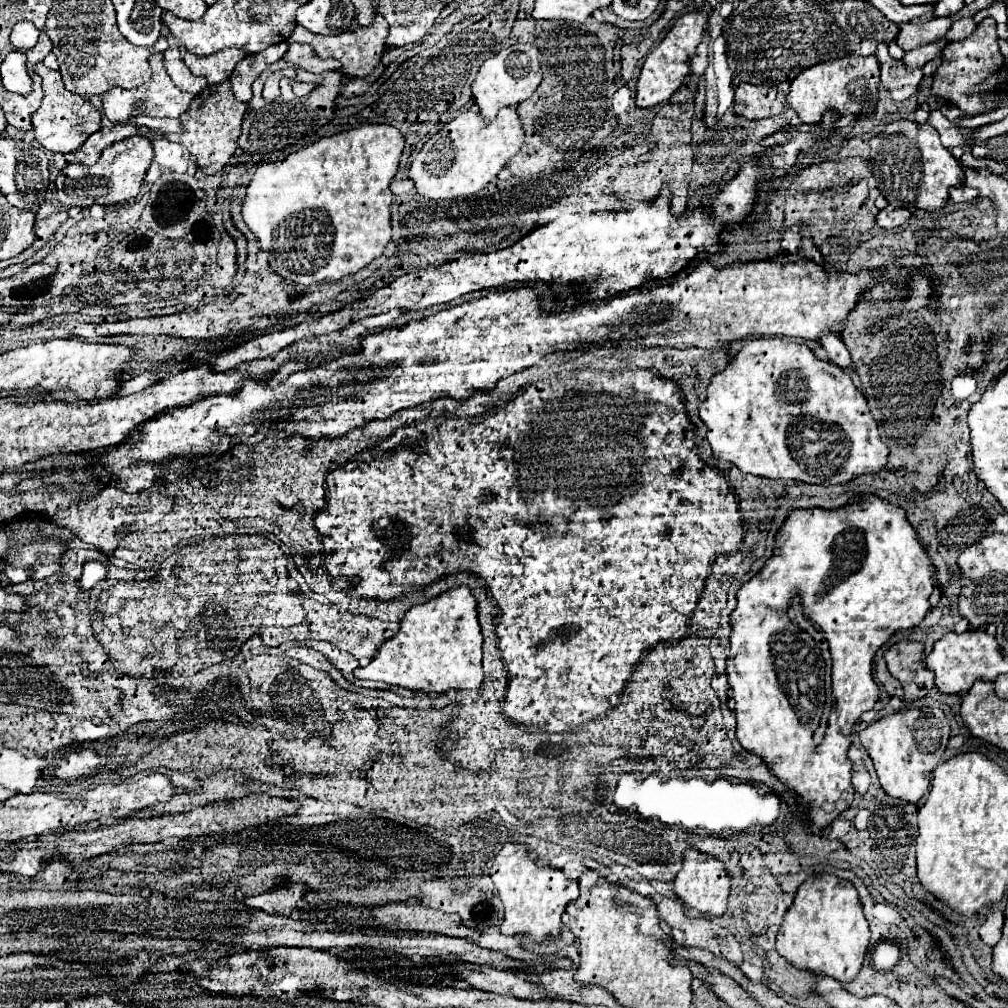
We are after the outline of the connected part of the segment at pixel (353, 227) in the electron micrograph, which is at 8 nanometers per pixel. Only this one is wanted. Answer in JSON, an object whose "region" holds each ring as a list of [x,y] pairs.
{"region":[[[363,125],[359,129],[351,129],[351,131],[343,131],[331,137],[323,137],[321,141],[307,145],[295,153],[291,153],[285,161],[277,161],[277,163],[263,163],[251,177],[245,199],[241,203],[241,215],[243,221],[247,223],[249,231],[257,237],[261,251],[269,253],[269,267],[273,273],[281,275],[283,279],[297,283],[297,285],[313,285],[313,283],[333,283],[345,275],[353,275],[359,269],[363,269],[365,265],[369,265],[375,257],[379,257],[385,249],[385,245],[391,239],[391,221],[389,221],[389,205],[393,199],[393,193],[389,191],[389,183],[397,173],[397,165],[399,165],[399,157],[403,151],[403,135],[399,133],[399,129],[391,127],[391,125]]]}

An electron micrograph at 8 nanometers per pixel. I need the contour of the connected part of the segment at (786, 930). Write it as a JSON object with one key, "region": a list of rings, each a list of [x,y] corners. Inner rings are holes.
{"region":[[[817,875],[807,879],[797,895],[777,933],[777,953],[793,967],[815,975],[833,977],[839,983],[853,981],[863,965],[869,945],[869,925],[863,917],[863,907],[855,887],[835,875]]]}

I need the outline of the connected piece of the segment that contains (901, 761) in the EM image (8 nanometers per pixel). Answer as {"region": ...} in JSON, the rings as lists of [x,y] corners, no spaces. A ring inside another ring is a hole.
{"region":[[[903,709],[867,725],[859,733],[861,745],[867,749],[883,791],[903,803],[917,805],[931,787],[931,773],[941,763],[949,741],[949,721],[941,709]]]}

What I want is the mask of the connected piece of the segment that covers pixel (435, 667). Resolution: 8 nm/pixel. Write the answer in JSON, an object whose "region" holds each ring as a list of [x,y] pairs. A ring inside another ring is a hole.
{"region":[[[461,585],[461,587],[449,589],[447,593],[435,597],[429,603],[411,607],[409,613],[405,613],[405,617],[401,621],[399,633],[379,647],[377,657],[367,667],[357,667],[353,671],[353,675],[357,679],[383,681],[387,685],[405,687],[411,691],[423,691],[427,695],[441,695],[441,693],[447,693],[449,689],[477,689],[483,683],[481,643],[483,643],[483,635],[481,635],[479,621],[477,621],[475,599],[473,599],[469,587]]]}

